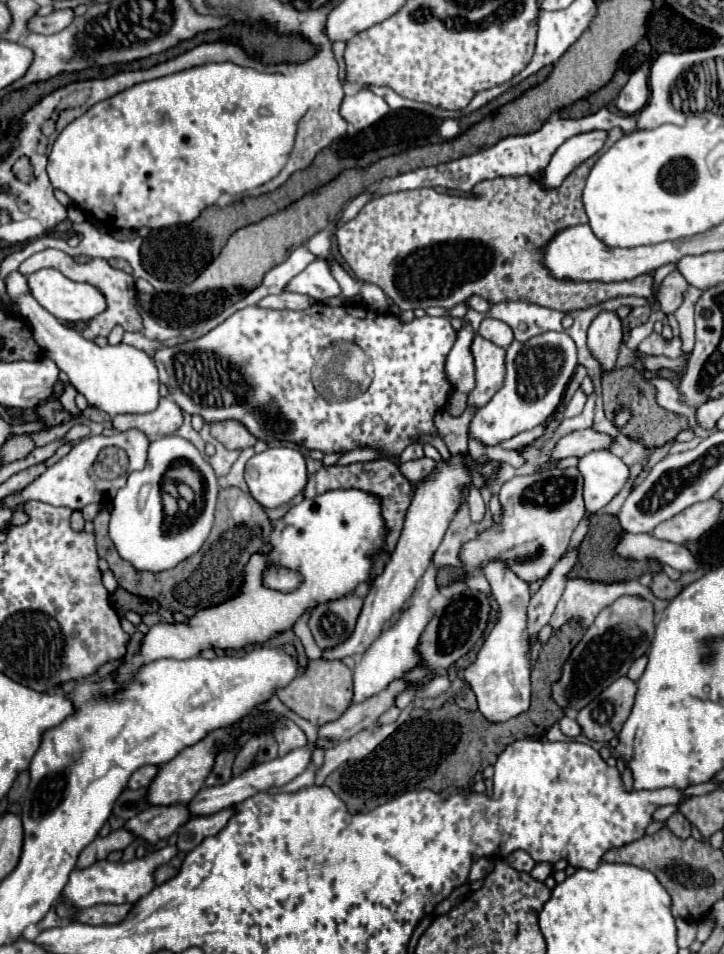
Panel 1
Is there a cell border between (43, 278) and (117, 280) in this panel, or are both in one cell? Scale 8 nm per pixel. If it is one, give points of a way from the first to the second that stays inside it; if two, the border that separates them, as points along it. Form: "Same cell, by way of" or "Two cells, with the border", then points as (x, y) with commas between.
Two cells, with the border (44, 267), (58, 269), (60, 273), (63, 273), (72, 281), (92, 284), (105, 297), (106, 308), (104, 311), (87, 322)

